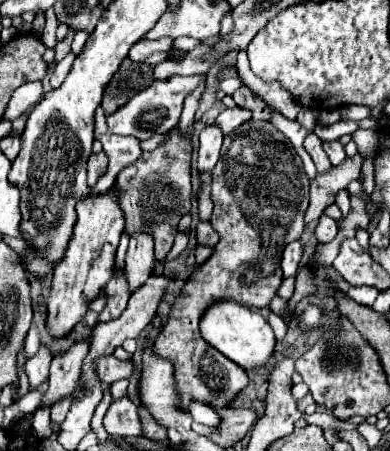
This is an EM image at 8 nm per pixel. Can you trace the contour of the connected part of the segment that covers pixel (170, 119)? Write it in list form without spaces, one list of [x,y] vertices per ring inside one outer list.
[[[173,76],[169,80],[153,82],[151,86],[147,86],[147,90],[141,90],[139,94],[135,94],[135,98],[131,98],[131,102],[127,102],[127,106],[121,106],[121,110],[107,116],[109,130],[115,132],[115,134],[121,134],[121,136],[133,136],[133,138],[139,138],[139,140],[151,138],[155,134],[169,132],[179,122],[185,96],[201,80],[205,80],[205,76]]]

